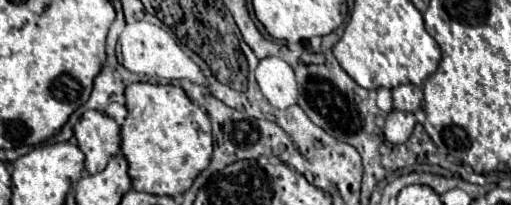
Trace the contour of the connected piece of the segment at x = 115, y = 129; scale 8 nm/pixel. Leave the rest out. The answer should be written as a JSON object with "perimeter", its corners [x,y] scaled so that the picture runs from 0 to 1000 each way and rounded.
{"perimeter":[[[168,541],[157,571],[157,590],[149,600],[145,659],[153,678],[153,717],[168,756],[168,834],[172,844],[196,844],[211,805],[211,776],[235,737],[235,620],[219,571],[211,571],[200,541]]]}

